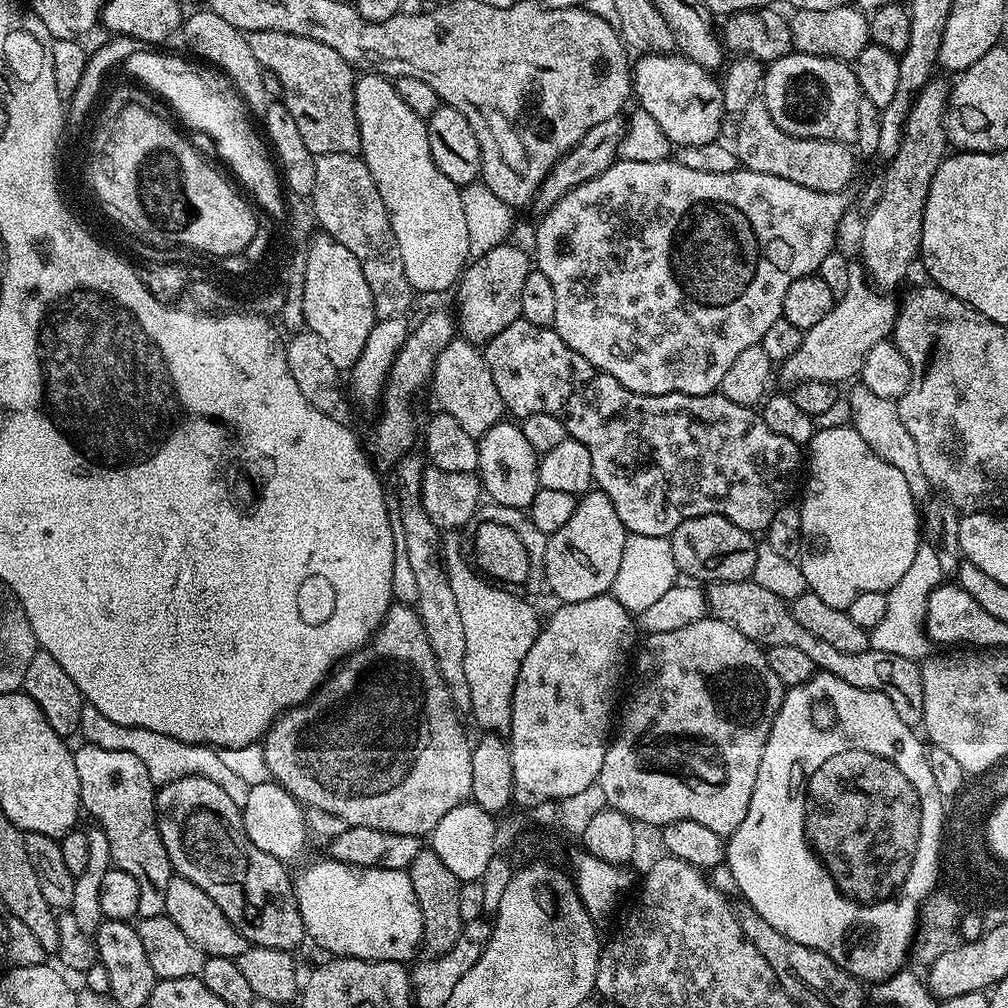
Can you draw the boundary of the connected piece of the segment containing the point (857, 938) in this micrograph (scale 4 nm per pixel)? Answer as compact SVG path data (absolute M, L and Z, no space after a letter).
M817 671L816 675L811 676L806 682L785 691L782 706L774 718L774 726L770 726L770 738L766 738L766 746L762 750L762 762L758 766L758 774L754 782L754 794L750 794L750 810L746 810L746 818L742 818L742 826L738 826L738 830L734 830L726 840L726 869L728 868L729 874L732 875L737 890L744 895L743 903L747 907L753 908L758 914L762 914L762 918L766 918L766 922L770 922L770 926L774 926L774 930L778 930L778 934L786 934L794 942L826 954L839 968L846 969L849 976L854 976L861 982L885 980L905 967L904 959L909 959L910 949L913 947L914 937L917 935L917 916L920 915L920 907L937 887L936 879L940 880L942 876L940 842L943 838L946 800L945 797L938 794L938 786L934 786L934 774L931 773L929 768L926 744L918 735L918 732L918 737L916 737L916 732L917 729L913 725L902 722L902 718L898 718L898 710L894 710L890 698L886 698L886 694L878 694L870 690L858 690L858 686L850 686L846 682L842 682L842 678L834 678L834 674Z

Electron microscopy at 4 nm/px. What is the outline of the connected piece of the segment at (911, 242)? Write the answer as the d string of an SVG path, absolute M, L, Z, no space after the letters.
M933 78L929 80L928 85L925 86L920 93L916 96L914 106L910 110L910 114L906 118L904 123L904 133L902 134L902 142L898 146L898 154L894 154L892 160L887 161L886 167L883 169L882 175L885 178L883 183L882 198L879 199L876 205L866 212L864 216L864 229L860 232L860 256L858 256L859 263L864 265L865 273L873 285L880 290L892 290L888 288L896 288L904 280L904 275L908 272L908 267L911 266L912 260L914 261L920 254L920 239L922 238L922 214L926 210L926 198L930 194L930 182L934 178L934 170L938 170L938 166L943 162L945 156L949 155L950 145L948 142L947 130L945 128L945 116L948 110L948 97L950 91L950 84L947 80L939 80L939 78Z

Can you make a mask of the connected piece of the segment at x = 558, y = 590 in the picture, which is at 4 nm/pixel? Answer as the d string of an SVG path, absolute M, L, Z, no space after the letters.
M599 490L585 492L579 497L570 520L548 537L545 572L551 595L557 597L557 601L573 604L611 593L628 536L622 526L622 518L618 518L618 510L614 510L614 502L610 502L608 495Z

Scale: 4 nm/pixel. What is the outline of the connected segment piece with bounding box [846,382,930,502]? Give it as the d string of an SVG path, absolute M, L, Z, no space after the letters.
M859 382L853 383L851 388L852 393L847 393L846 396L852 411L851 427L856 428L858 434L862 434L863 440L870 446L870 450L874 450L874 454L878 454L878 458L890 462L890 466L894 466L902 474L902 478L906 478L906 486L910 486L913 500L927 501L930 496L930 485L926 474L922 474L918 446L914 446L914 438L910 438L910 430L906 430L905 424L902 423L899 403L866 390L866 386Z

